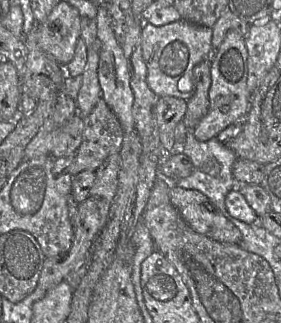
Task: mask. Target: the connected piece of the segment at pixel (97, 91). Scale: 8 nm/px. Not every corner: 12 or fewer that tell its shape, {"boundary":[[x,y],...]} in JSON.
{"boundary":[[100,41],[88,48],[88,62],[76,99],[87,117],[103,98],[98,79]]}

